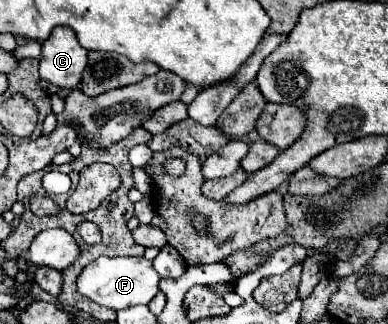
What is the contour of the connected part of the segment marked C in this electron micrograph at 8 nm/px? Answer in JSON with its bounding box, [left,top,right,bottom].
[39,26,87,90]

